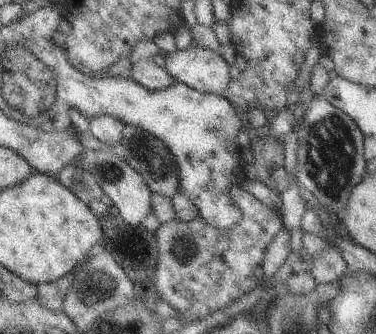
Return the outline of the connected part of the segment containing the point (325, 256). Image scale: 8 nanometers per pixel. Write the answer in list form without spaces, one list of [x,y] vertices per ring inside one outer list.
[[[330,244],[314,258],[310,272],[317,284],[328,284],[342,280],[340,276],[344,276],[348,271],[346,265],[340,249],[336,245]]]

